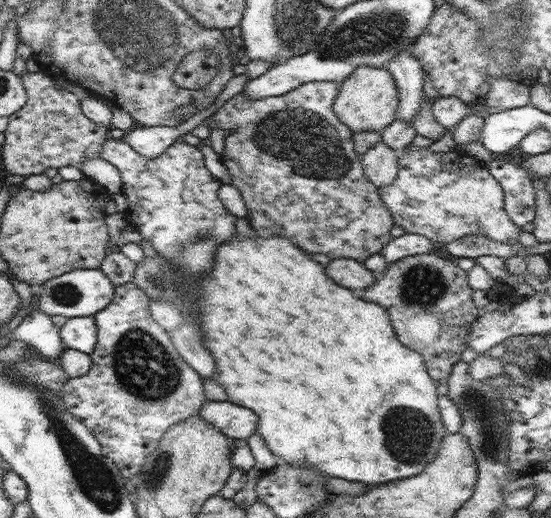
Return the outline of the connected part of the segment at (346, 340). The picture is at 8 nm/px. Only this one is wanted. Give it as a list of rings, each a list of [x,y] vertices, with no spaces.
[[[257,236],[255,239],[241,241],[239,237],[233,237],[231,241],[219,245],[219,249],[215,251],[213,269],[201,279],[201,283],[197,283],[193,276],[186,274],[180,267],[172,264],[169,258],[155,254],[153,257],[143,258],[143,261],[136,265],[132,281],[148,297],[170,301],[180,311],[189,307],[195,315],[199,315],[205,347],[215,357],[217,375],[221,379],[221,385],[225,387],[228,400],[235,405],[249,407],[251,411],[255,411],[259,415],[256,433],[263,437],[279,462],[296,466],[311,466],[328,477],[361,481],[371,487],[413,477],[421,473],[426,465],[429,465],[430,461],[433,461],[433,458],[438,455],[442,439],[447,433],[440,416],[436,381],[429,376],[423,356],[399,341],[385,308],[375,305],[375,303],[369,303],[369,301],[361,301],[353,295],[352,290],[331,281],[331,278],[325,275],[325,267],[319,265],[311,257],[311,254],[301,247],[297,247],[295,243],[291,243],[291,239],[287,239],[287,237],[261,239]]]

